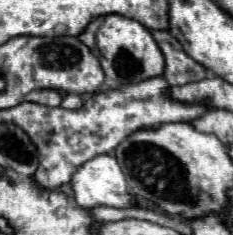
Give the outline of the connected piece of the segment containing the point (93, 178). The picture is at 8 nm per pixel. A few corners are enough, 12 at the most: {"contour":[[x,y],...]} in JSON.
{"contour":[[111,154],[87,160],[71,178],[81,208],[131,206]]}

